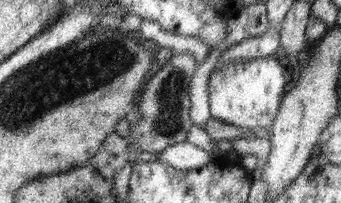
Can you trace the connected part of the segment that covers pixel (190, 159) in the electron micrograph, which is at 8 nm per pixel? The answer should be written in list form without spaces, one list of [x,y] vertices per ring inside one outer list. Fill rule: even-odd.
[[[181,142],[166,147],[159,152],[158,160],[167,165],[183,171],[205,167],[207,163],[215,160],[205,150],[190,142]]]

